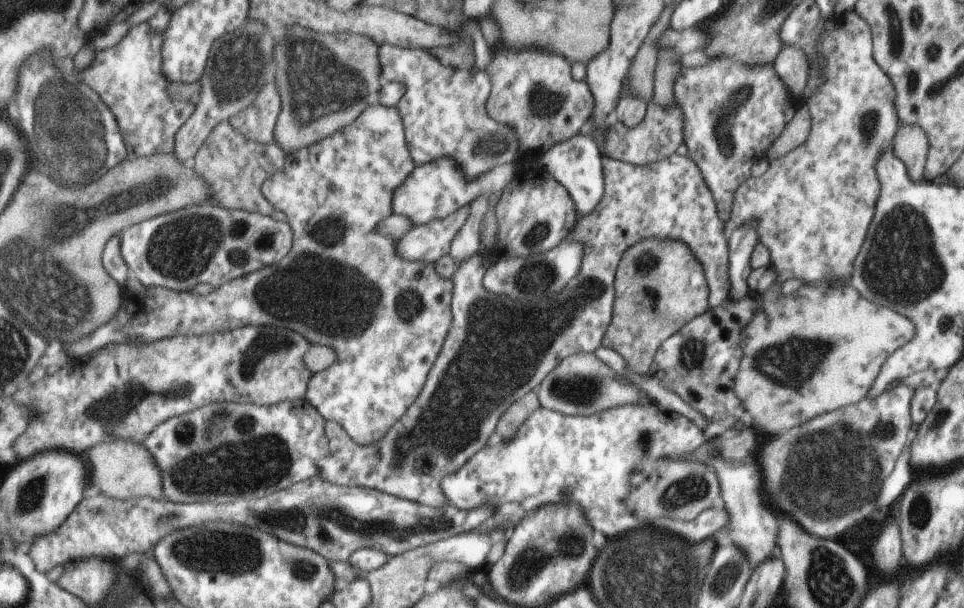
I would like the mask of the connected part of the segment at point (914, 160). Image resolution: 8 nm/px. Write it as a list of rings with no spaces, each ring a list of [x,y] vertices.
[[[916,124],[900,125],[892,140],[894,155],[904,163],[908,176],[919,182],[924,180],[925,164],[930,148],[926,133]]]

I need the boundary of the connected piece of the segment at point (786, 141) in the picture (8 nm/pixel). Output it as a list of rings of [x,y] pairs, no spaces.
[[[803,102],[799,105],[795,112],[794,118],[790,125],[783,131],[783,134],[771,144],[770,150],[765,156],[766,161],[782,158],[791,150],[798,148],[810,134],[811,122],[808,106]]]

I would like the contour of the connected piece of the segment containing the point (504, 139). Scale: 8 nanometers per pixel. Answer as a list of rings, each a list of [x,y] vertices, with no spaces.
[[[382,45],[379,61],[383,82],[406,84],[406,92],[396,107],[403,119],[407,147],[416,167],[450,156],[462,166],[470,180],[500,165],[520,166],[517,132],[507,124],[500,124],[488,112],[492,82],[486,71],[453,69],[436,60],[428,49],[414,47]]]

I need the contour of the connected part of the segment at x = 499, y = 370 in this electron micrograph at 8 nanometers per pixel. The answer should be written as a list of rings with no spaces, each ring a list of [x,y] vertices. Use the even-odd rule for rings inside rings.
[[[670,155],[666,160],[649,165],[633,165],[621,160],[603,157],[606,169],[606,194],[603,200],[588,216],[576,220],[568,240],[584,244],[582,270],[565,290],[540,300],[514,300],[484,288],[483,278],[487,263],[482,254],[462,262],[452,275],[455,280],[455,298],[452,308],[455,320],[431,368],[426,386],[419,398],[411,404],[407,414],[395,423],[383,439],[376,444],[364,446],[348,434],[347,428],[336,421],[328,421],[327,435],[331,449],[340,454],[340,478],[329,480],[347,487],[364,487],[416,501],[432,508],[444,508],[451,501],[444,493],[443,482],[458,472],[472,458],[487,446],[499,420],[512,404],[528,392],[534,391],[564,359],[576,353],[594,353],[602,344],[602,338],[612,320],[615,300],[614,280],[618,274],[623,255],[635,244],[647,238],[677,240],[687,244],[706,269],[710,285],[710,306],[716,308],[730,298],[730,240],[726,240],[726,228],[716,212],[714,194],[710,192],[699,165],[690,156]]]

